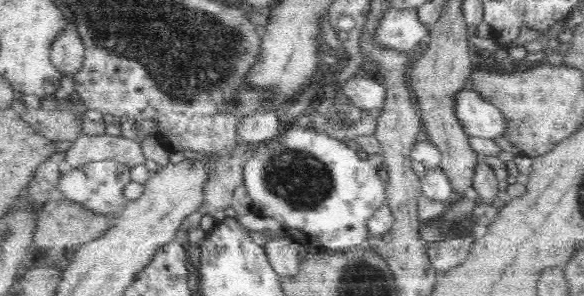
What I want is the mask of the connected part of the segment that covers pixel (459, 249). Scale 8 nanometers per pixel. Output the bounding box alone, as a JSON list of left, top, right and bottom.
[426,236,475,274]

